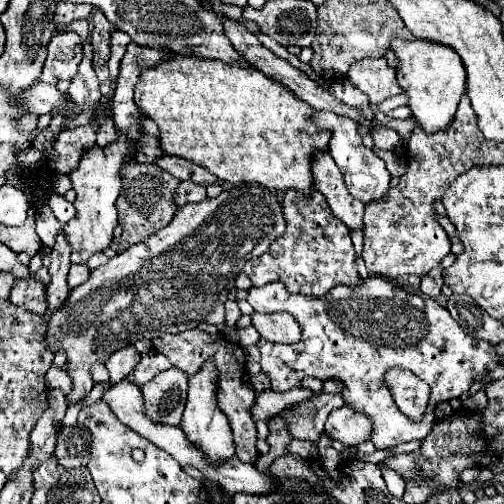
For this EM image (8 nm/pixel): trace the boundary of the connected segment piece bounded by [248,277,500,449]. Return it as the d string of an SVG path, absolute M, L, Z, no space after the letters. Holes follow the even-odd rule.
M368 277L358 287L338 285L324 299L294 295L284 287L284 283L268 283L264 287L252 287L250 295L248 295L248 303L256 311L262 311L262 313L290 313L300 323L300 329L302 329L302 339L296 345L262 343L262 339L260 339L260 343L258 343L258 349L262 353L260 365L270 375L272 389L278 393L290 391L294 387L300 387L304 377L318 377L322 381L326 381L326 379L342 381L344 383L344 389L342 389L344 401L354 411L368 415L368 419L372 419L370 441L376 445L376 449L394 447L404 441L422 441L432 431L432 425L436 421L436 417L434 417L436 403L460 397L462 393L466 393L472 387L476 375L486 375L486 373L494 371L500 363L500 359L496 359L496 347L492 347L492 343L484 343L484 341L470 337L452 319L452 315L448 315L448 309L444 305L440 305L436 299L404 291L402 287L394 287L394 283L384 277ZM392 367L406 367L432 387L428 411L420 423L410 421L408 417L404 417L398 411L398 407L390 395L390 389L384 383L384 375Z

